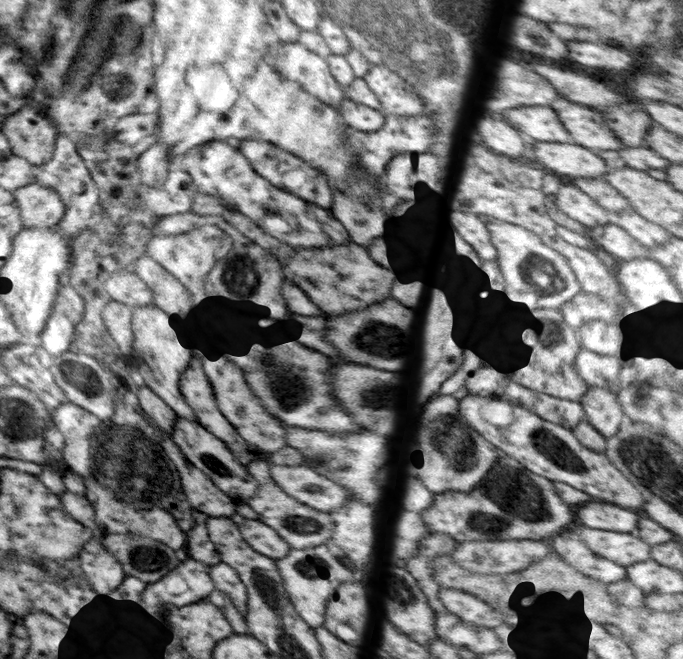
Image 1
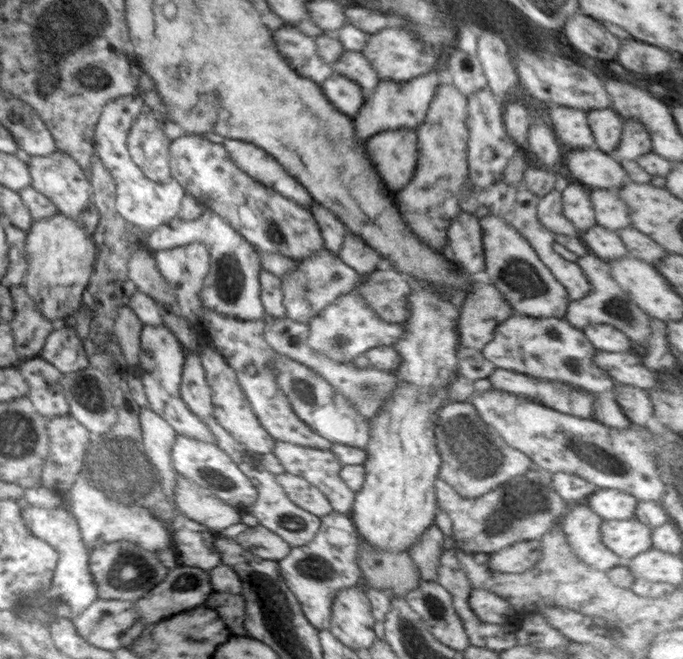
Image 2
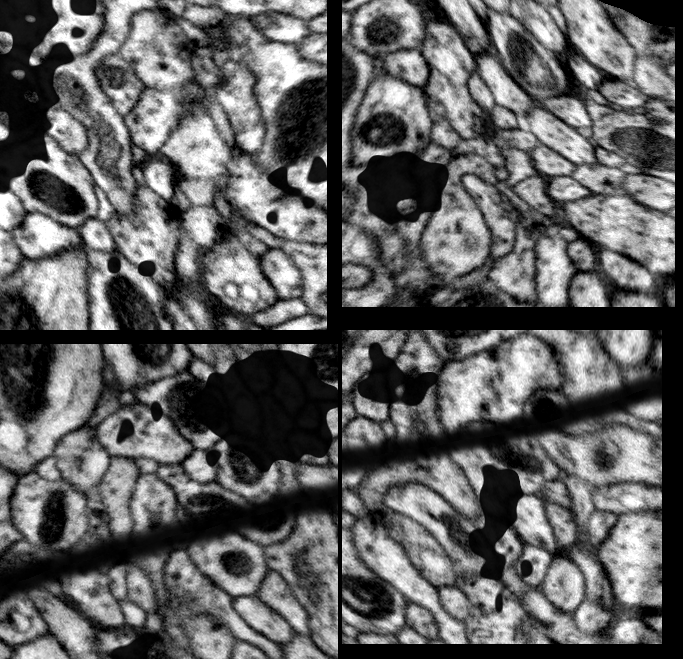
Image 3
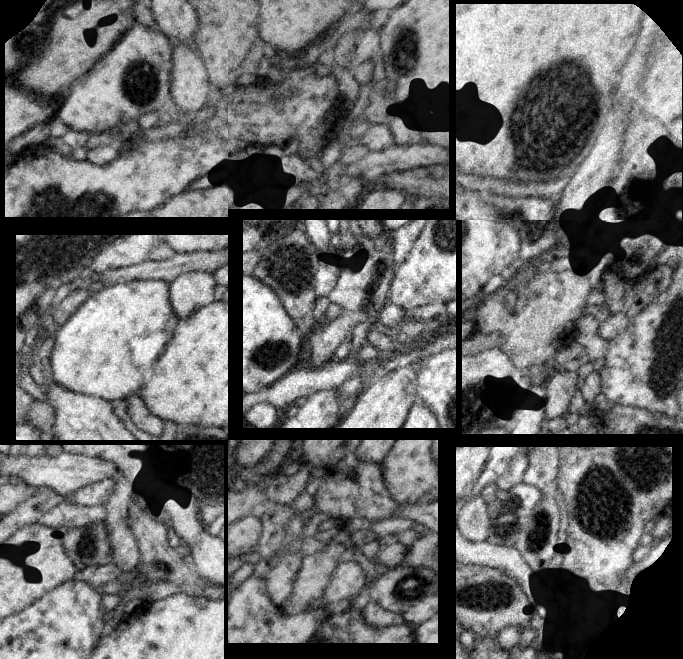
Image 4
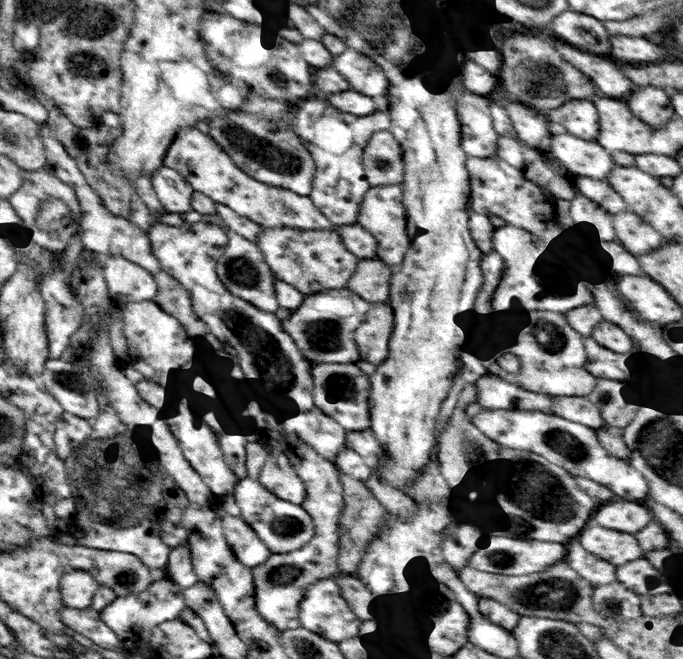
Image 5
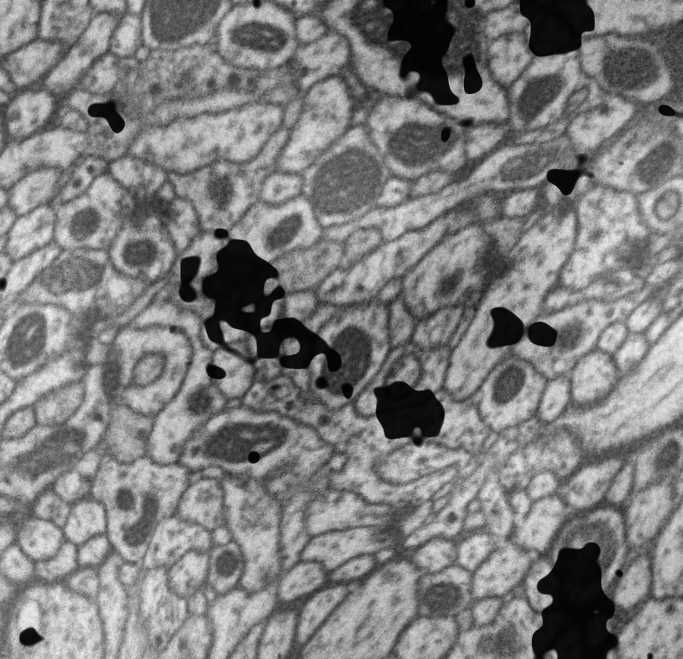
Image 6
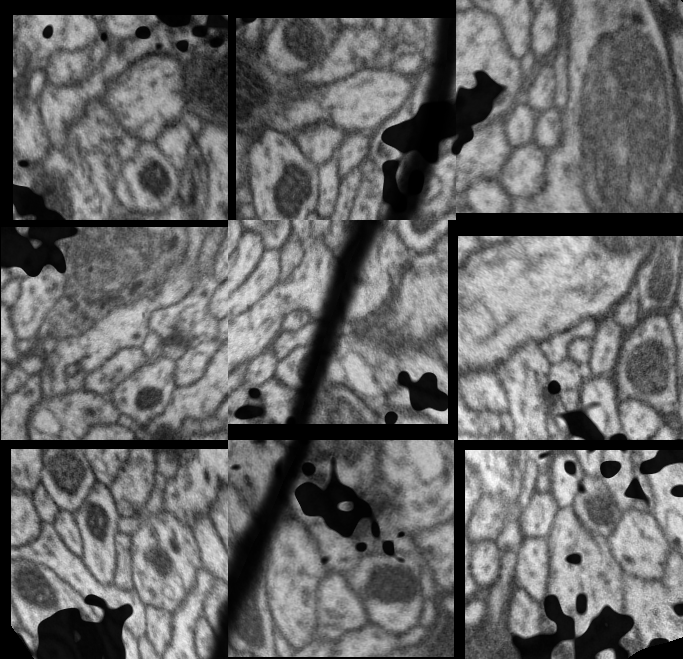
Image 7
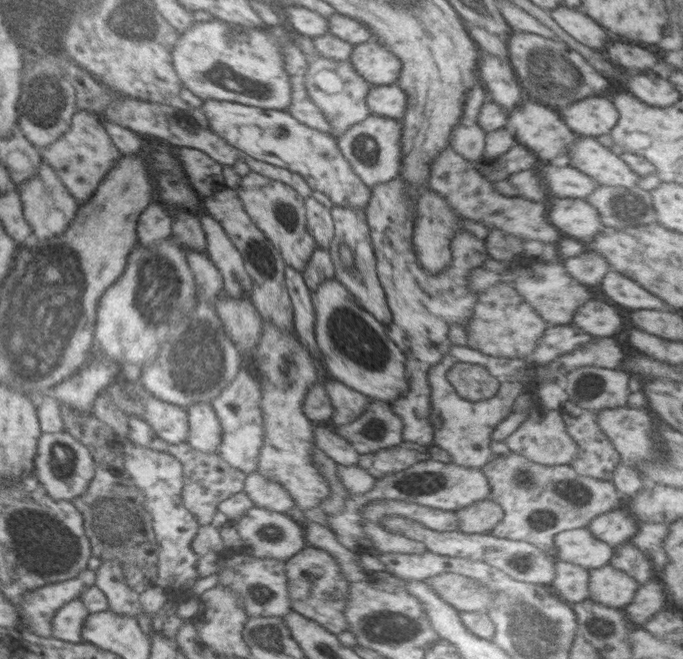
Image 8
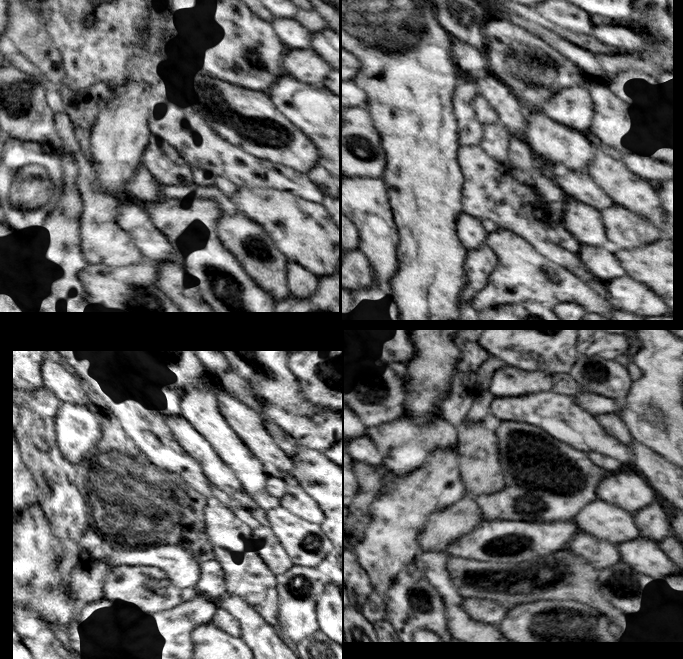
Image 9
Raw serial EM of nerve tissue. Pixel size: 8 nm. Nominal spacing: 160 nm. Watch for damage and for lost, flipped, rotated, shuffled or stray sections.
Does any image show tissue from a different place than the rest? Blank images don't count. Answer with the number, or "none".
4

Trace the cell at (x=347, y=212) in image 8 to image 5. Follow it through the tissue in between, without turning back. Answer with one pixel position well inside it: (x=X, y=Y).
(x=382, y=212)

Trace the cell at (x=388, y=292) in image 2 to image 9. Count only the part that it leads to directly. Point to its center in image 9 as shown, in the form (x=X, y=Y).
(x=356, y=271)

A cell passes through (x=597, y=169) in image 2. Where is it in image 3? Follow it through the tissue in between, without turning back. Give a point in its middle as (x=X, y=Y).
(x=506, y=92)

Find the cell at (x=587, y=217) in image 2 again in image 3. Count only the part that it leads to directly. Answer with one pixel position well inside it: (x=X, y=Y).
(x=564, y=188)

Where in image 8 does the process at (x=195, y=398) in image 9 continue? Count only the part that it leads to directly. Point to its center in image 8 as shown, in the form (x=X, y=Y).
(x=204, y=432)

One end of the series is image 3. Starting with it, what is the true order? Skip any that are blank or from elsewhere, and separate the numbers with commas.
3, 6, 8, 7, 9, 5, 1, 2

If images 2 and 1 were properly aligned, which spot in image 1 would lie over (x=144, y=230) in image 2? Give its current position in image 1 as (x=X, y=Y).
(x=141, y=226)

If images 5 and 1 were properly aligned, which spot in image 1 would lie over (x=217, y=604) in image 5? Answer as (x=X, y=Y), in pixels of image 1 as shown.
(x=236, y=588)

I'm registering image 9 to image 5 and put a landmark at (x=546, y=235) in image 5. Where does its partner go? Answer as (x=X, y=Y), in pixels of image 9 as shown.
(x=538, y=239)

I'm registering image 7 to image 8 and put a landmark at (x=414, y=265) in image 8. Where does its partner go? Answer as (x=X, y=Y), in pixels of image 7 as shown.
(x=416, y=337)

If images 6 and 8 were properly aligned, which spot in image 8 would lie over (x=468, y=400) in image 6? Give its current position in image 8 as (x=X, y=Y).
(x=372, y=189)

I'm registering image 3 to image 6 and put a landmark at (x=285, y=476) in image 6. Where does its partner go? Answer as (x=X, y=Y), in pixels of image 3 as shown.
(x=453, y=353)

